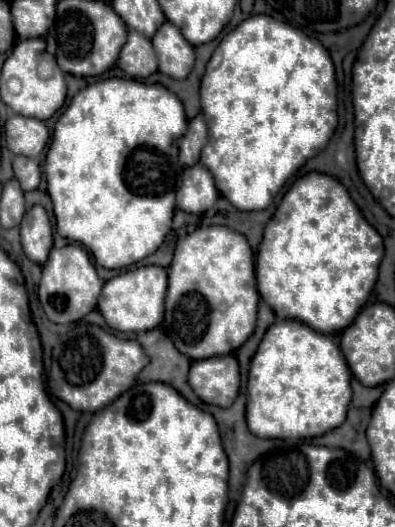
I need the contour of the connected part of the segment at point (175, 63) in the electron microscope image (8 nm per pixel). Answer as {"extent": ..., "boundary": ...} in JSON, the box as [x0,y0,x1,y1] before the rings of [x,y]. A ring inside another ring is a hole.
{"extent":[151,21,195,79],"boundary":[[[165,21],[151,41],[159,59],[159,71],[173,79],[185,79],[193,69],[195,49],[185,41],[185,37],[181,37],[181,31]]]}

